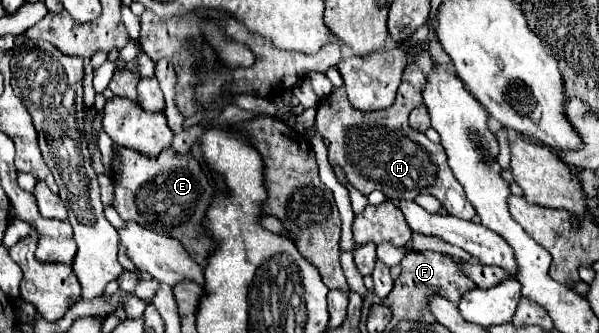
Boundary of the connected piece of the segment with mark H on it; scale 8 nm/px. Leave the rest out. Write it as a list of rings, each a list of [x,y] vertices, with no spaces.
[[[410,62],[404,68],[394,104],[376,112],[360,112],[352,108],[344,88],[336,88],[330,96],[320,100],[316,126],[328,142],[328,160],[340,164],[348,180],[364,196],[374,190],[384,192],[390,200],[410,200],[418,194],[432,194],[440,200],[448,214],[470,220],[476,212],[474,208],[470,208],[470,202],[466,200],[466,194],[462,192],[458,180],[454,180],[454,174],[450,172],[450,166],[446,162],[444,148],[440,144],[430,142],[424,134],[408,126],[408,114],[422,104],[420,92],[424,80],[426,76],[418,68],[418,64]]]

